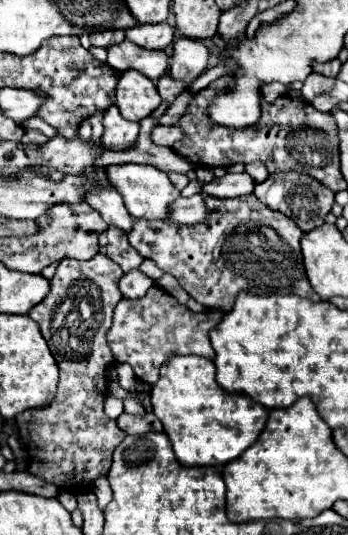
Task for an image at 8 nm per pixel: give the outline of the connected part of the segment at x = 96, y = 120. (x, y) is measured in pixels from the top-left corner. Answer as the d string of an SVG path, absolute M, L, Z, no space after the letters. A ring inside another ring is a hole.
M101 112L95 113L95 115L91 116L89 118L89 121L92 125L92 136L91 140L93 140L95 143L99 143L101 141L104 127L102 124L104 114Z

